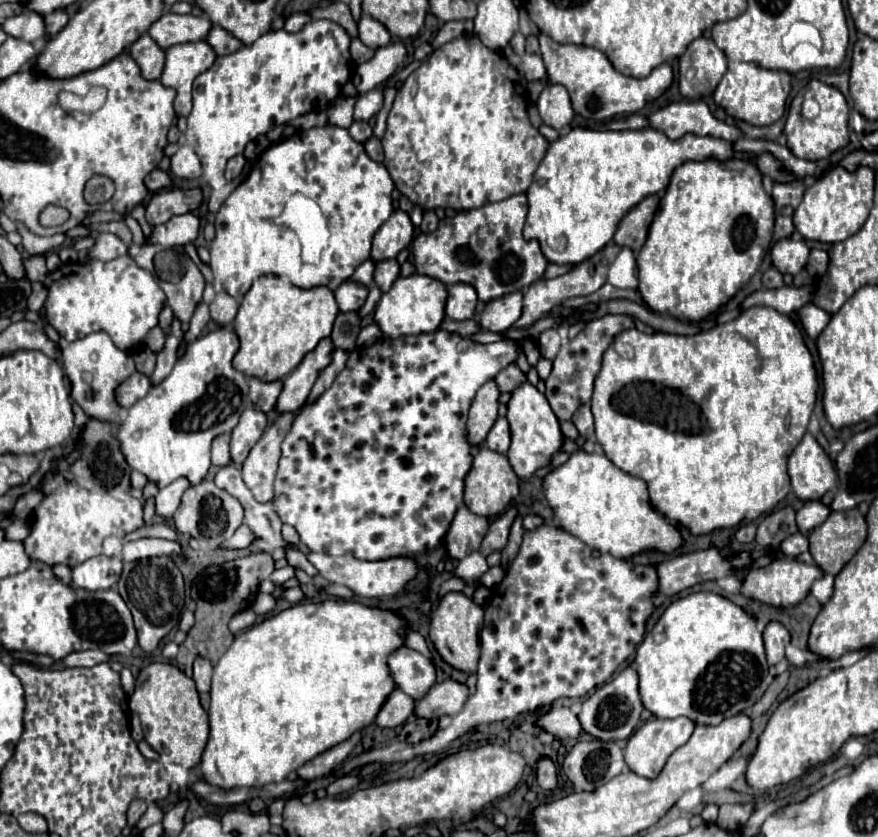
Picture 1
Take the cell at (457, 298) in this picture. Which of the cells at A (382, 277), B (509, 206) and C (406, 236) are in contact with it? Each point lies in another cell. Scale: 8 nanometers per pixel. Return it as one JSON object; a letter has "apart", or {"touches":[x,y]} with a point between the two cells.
{"A":"apart","B":{"touches":[469,284]},"C":"apart"}

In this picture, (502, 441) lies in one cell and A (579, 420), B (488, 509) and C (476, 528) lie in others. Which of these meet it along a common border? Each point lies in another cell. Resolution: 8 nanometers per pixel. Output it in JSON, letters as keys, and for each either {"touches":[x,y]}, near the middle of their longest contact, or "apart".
{"A":"apart","B":{"touches":[494,450]},"C":"apart"}

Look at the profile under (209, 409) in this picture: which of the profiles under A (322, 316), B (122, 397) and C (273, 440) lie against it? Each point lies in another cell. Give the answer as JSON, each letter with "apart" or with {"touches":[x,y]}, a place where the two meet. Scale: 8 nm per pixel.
{"A":{"touches":[235,353]},"B":{"touches":[138,400]},"C":"apart"}

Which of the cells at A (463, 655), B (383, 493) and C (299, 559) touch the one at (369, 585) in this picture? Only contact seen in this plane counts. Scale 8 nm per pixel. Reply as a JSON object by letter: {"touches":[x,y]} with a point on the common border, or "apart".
{"A":"apart","B":{"touches":[356,557]},"C":{"touches":[310,562]}}

